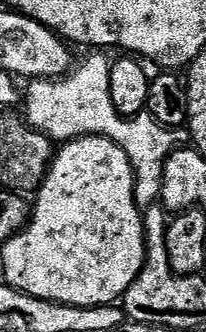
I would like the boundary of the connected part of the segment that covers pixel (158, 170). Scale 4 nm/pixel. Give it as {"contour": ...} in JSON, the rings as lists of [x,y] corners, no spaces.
{"contour":[[[90,54],[87,60],[79,64],[77,61],[66,75],[57,80],[29,81],[30,89],[24,92],[24,120],[34,131],[43,132],[54,142],[65,142],[79,136],[103,136],[116,142],[134,171],[134,200],[139,209],[145,210],[161,201],[164,166],[166,159],[179,147],[179,133],[156,122],[156,118],[148,114],[121,116],[118,113],[116,106],[112,106],[112,94],[108,94],[112,60],[106,56],[109,55]]]}

